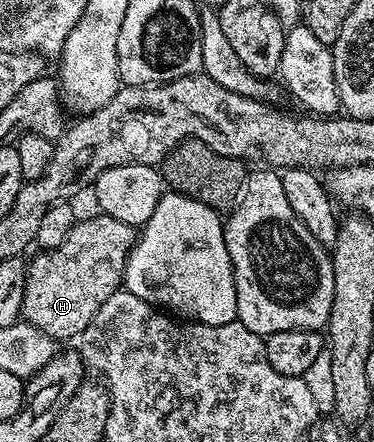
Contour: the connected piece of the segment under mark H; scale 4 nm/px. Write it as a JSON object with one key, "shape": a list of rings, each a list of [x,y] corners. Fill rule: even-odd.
{"shape":[[[93,215],[87,220],[79,219],[75,222],[68,238],[64,238],[64,242],[60,242],[60,246],[39,251],[37,253],[39,256],[34,261],[32,259],[29,261],[26,270],[21,319],[25,323],[36,326],[57,342],[70,339],[73,341],[75,338],[81,337],[88,322],[92,322],[96,310],[100,310],[100,306],[104,306],[104,302],[113,292],[119,291],[123,287],[122,275],[130,258],[130,252],[134,249],[135,225],[116,222],[116,218],[111,216]]]}

